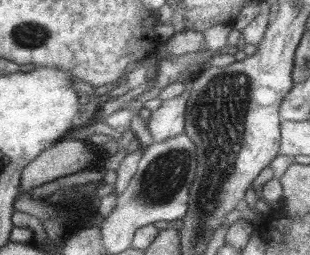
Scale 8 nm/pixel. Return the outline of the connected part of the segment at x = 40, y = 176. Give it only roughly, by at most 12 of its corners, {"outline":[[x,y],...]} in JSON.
{"outline":[[64,137],[21,171],[20,192],[85,169],[86,140]]}

